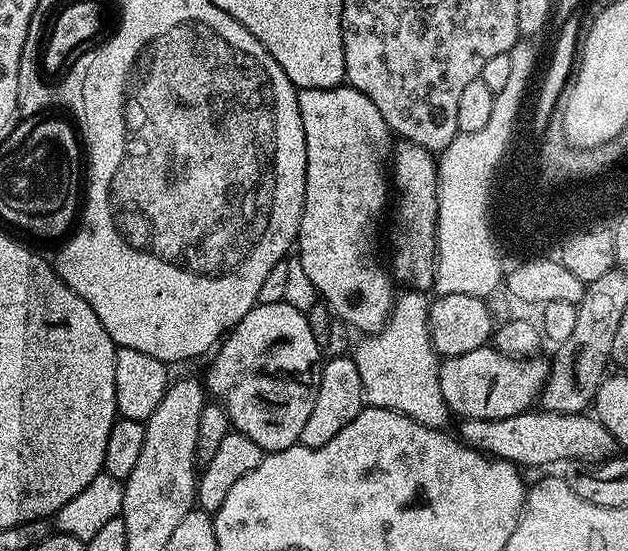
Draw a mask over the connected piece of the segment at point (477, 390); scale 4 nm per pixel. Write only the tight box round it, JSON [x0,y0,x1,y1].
[439,347,550,419]

